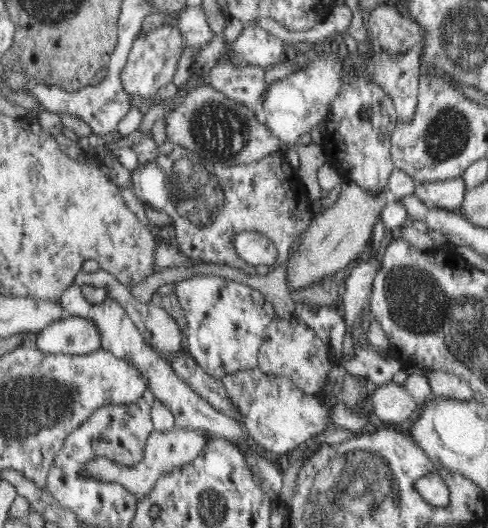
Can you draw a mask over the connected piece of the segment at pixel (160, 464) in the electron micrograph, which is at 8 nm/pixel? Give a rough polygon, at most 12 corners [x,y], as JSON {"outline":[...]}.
{"outline":[[202,430],[151,432],[135,465],[95,457],[81,474],[117,482],[139,503],[161,474],[189,465]]}

